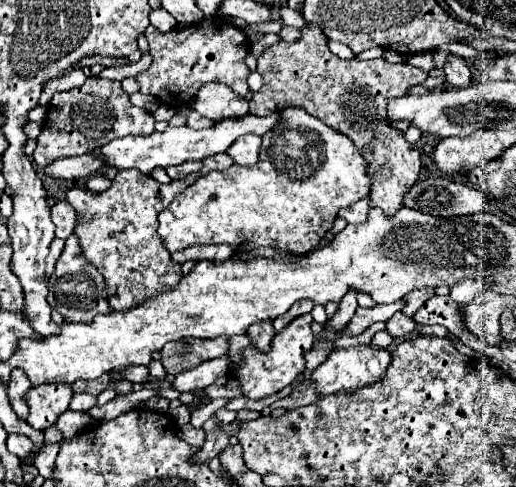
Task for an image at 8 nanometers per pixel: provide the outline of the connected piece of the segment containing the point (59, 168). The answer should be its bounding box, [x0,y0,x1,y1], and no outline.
[44,155,98,179]

